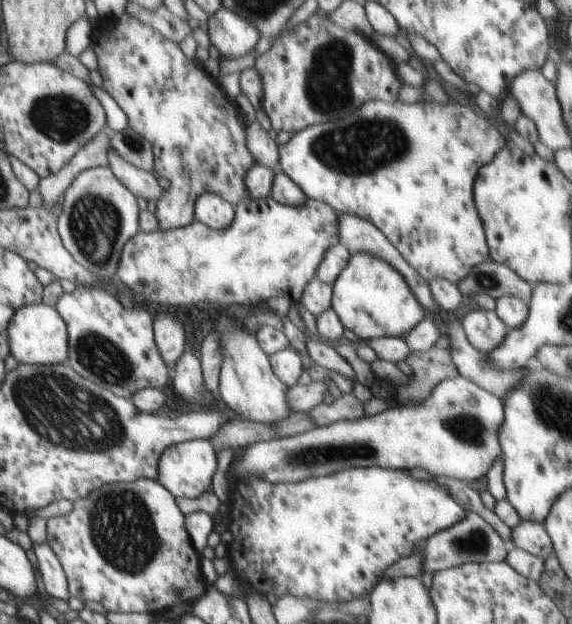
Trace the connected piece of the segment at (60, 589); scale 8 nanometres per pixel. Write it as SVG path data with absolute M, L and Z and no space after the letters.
M49 542L34 545L40 565L40 572L44 580L45 591L56 598L69 600L72 596L70 580L59 556Z

